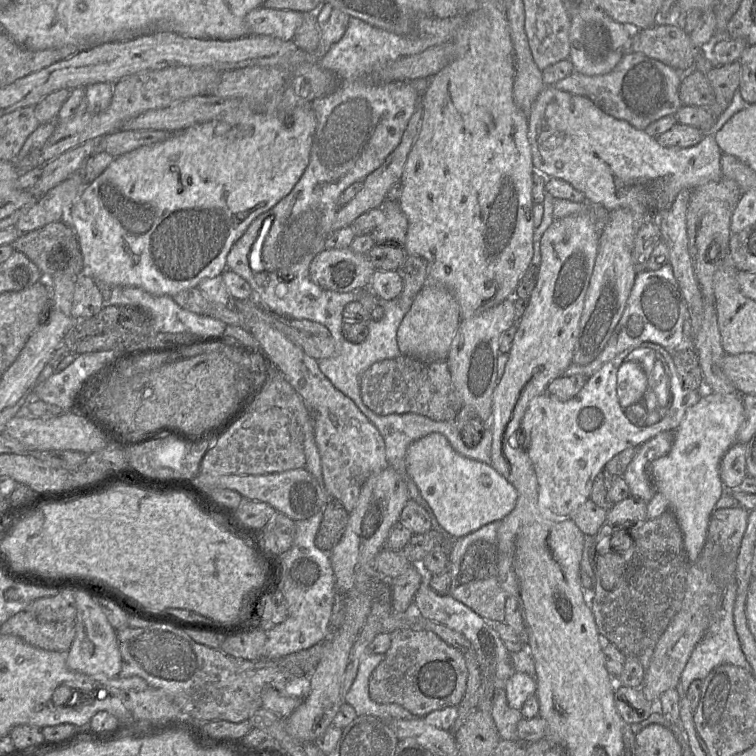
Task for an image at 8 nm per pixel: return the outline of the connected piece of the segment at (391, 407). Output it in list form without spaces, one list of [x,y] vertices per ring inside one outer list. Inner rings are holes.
[[[400,355],[397,358],[376,362],[363,373],[360,392],[363,403],[379,416],[416,413],[435,421],[453,421],[456,413],[461,409],[461,403],[453,392],[451,374],[446,360],[423,361]]]

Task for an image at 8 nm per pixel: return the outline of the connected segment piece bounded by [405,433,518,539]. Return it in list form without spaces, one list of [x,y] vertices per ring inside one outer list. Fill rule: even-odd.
[[[431,433],[410,444],[406,452],[405,463],[408,477],[418,487],[436,521],[454,539],[463,537],[487,523],[502,520],[516,505],[517,491],[503,475],[489,464],[455,452],[442,434]]]

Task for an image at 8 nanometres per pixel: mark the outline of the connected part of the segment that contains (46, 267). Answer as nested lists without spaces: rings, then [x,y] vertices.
[[[63,221],[51,222],[39,229],[26,232],[11,243],[12,247],[25,254],[41,271],[44,278],[55,273],[77,277],[84,272],[83,258],[73,229]]]

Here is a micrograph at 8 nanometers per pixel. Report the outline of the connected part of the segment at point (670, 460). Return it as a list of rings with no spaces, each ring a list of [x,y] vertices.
[[[712,393],[703,396],[697,404],[690,407],[677,428],[677,437],[668,455],[652,462],[650,474],[656,492],[661,493],[668,502],[668,509],[675,515],[680,526],[684,549],[691,564],[695,563],[707,541],[710,517],[716,509],[716,503],[725,491],[720,477],[722,458],[736,442],[737,433],[744,420],[742,395]]]

